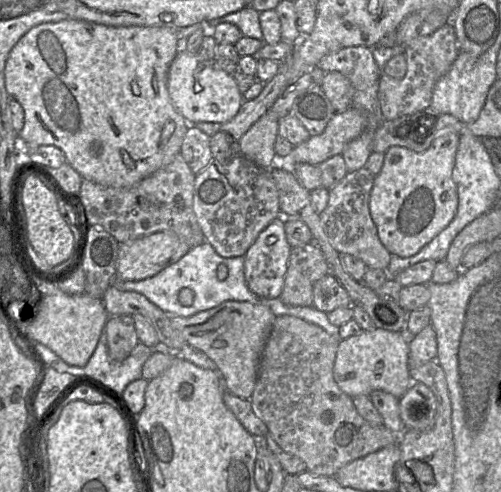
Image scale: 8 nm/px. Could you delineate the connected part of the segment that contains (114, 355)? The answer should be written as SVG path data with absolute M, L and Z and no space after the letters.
M109 316L105 324L108 353L112 360L123 361L139 343L133 317Z

